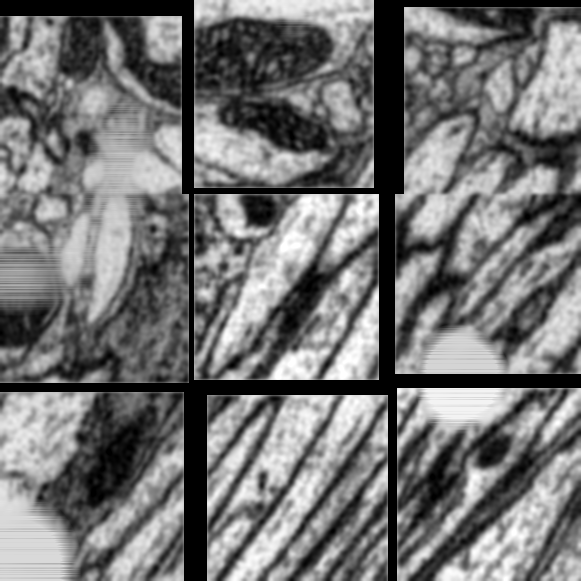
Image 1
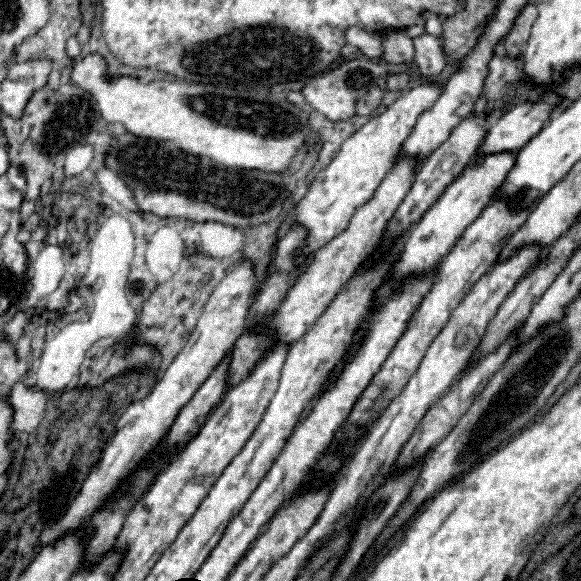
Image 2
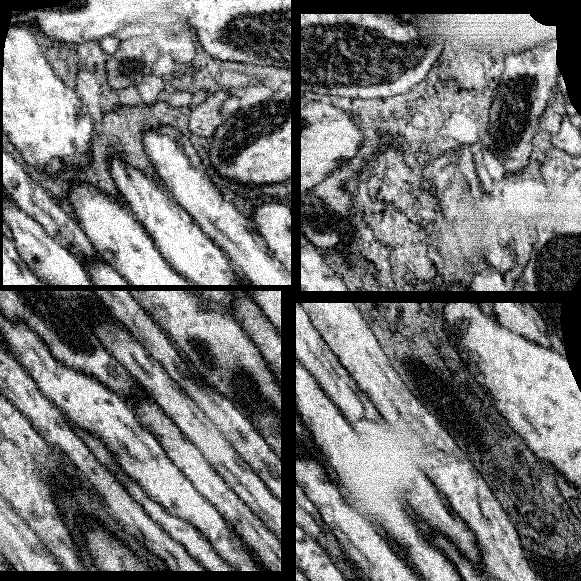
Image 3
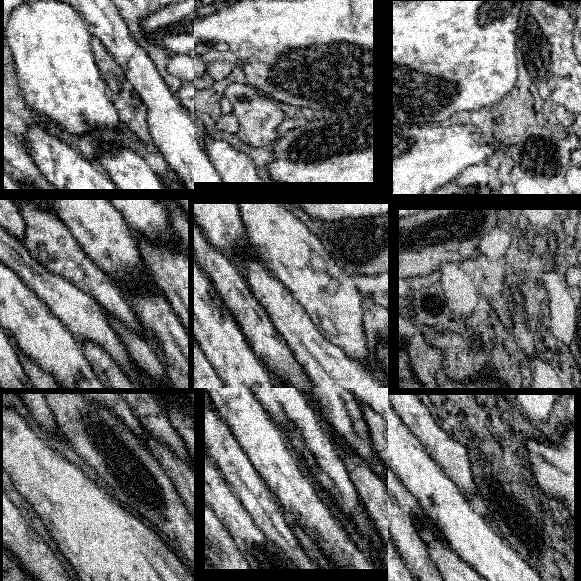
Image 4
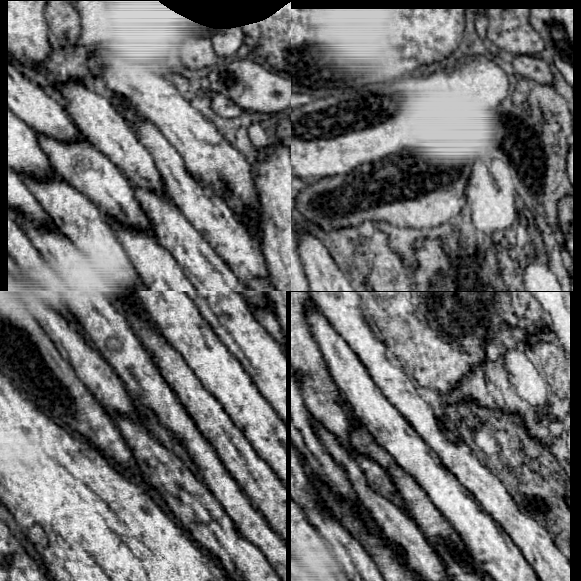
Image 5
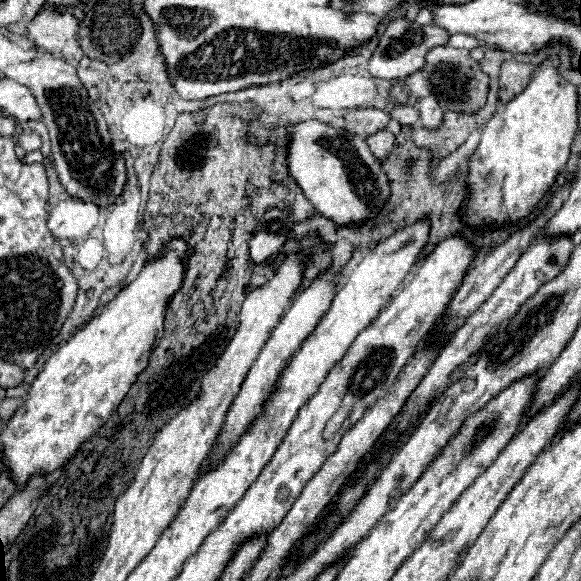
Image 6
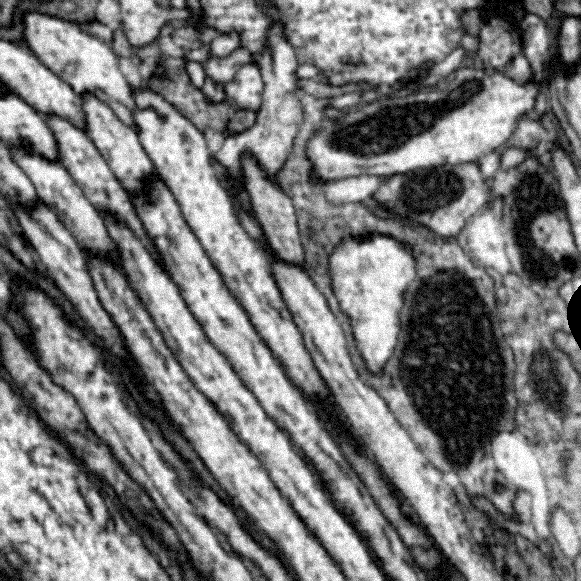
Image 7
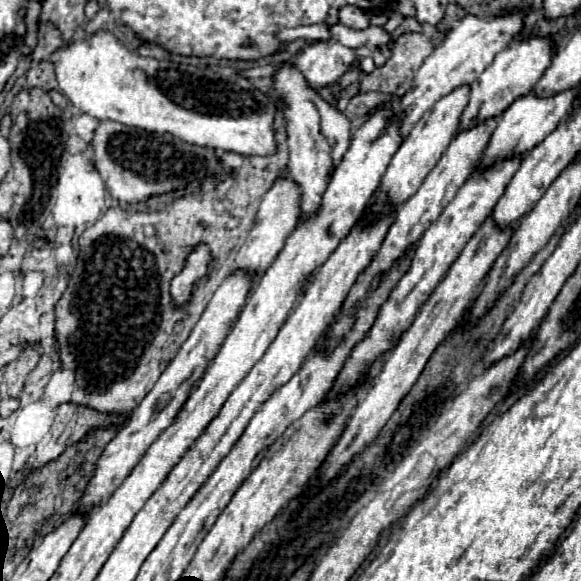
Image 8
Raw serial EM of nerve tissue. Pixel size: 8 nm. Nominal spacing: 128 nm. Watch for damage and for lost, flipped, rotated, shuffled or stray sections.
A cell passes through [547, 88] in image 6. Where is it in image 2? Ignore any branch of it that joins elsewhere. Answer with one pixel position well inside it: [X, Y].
[576, 10]

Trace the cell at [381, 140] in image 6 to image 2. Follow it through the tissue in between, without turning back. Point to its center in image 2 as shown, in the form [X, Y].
[333, 94]

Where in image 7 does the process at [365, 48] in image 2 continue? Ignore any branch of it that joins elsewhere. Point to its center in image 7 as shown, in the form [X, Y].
[225, 45]

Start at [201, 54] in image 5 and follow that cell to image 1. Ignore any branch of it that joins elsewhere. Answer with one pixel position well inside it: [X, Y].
[434, 65]

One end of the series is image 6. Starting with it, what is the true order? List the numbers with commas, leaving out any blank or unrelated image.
6, 3, 1, 4, 2, 5, 8, 7

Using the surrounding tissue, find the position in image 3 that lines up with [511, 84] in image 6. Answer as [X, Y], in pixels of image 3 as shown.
[66, 80]

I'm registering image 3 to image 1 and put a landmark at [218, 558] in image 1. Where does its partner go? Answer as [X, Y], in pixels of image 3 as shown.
[404, 542]

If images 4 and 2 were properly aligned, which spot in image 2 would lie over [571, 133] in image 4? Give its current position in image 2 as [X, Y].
[51, 91]

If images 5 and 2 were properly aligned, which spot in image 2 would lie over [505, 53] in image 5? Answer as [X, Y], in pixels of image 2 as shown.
[64, 48]

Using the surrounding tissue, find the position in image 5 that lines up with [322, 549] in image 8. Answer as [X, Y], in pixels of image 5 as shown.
[276, 562]

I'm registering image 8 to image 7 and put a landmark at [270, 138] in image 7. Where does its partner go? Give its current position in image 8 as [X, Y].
[296, 102]

